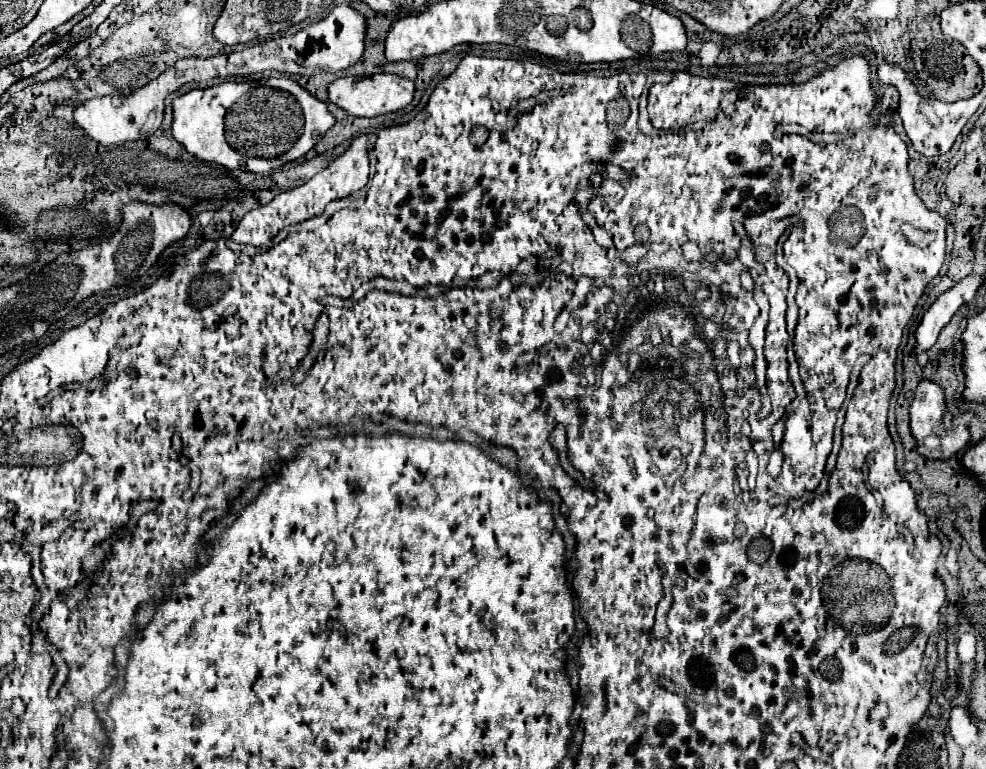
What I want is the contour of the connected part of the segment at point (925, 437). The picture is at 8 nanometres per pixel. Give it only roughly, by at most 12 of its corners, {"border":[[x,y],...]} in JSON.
{"border":[[921,380],[911,402],[917,452],[947,460],[969,444],[945,392]]}

